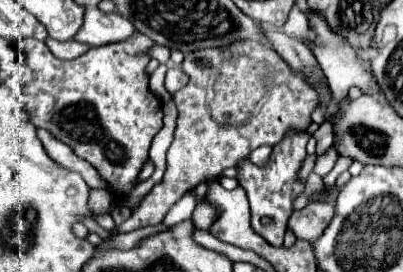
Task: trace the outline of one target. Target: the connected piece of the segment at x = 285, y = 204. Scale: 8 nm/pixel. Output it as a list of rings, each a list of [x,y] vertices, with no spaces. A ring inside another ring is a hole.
[[[290,133],[282,143],[278,143],[272,149],[270,161],[266,167],[256,167],[248,159],[240,163],[240,175],[238,183],[246,189],[250,209],[252,209],[252,227],[258,235],[262,235],[270,245],[282,245],[284,231],[288,227],[288,219],[294,211],[296,197],[304,191],[304,185],[298,181],[298,171],[302,169],[302,163],[306,159],[306,143],[310,139],[310,133]],[[268,215],[272,217],[270,225],[262,225],[260,219]]]

